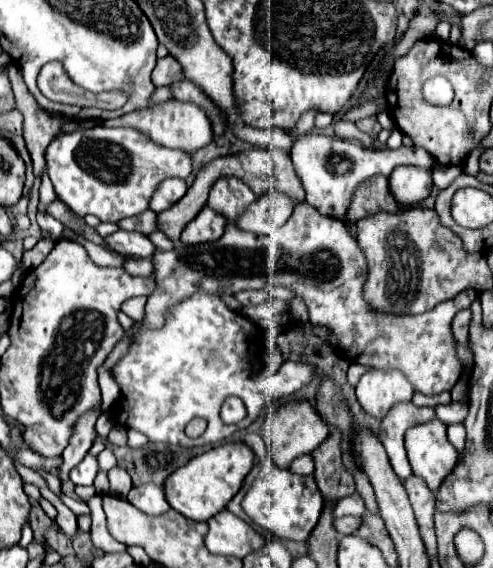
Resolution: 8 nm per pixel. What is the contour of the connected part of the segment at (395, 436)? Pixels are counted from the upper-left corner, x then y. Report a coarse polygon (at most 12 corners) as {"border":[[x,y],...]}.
{"border":[[397,404],[381,420],[377,438],[391,468],[411,476],[405,430],[431,420],[433,408]]}

